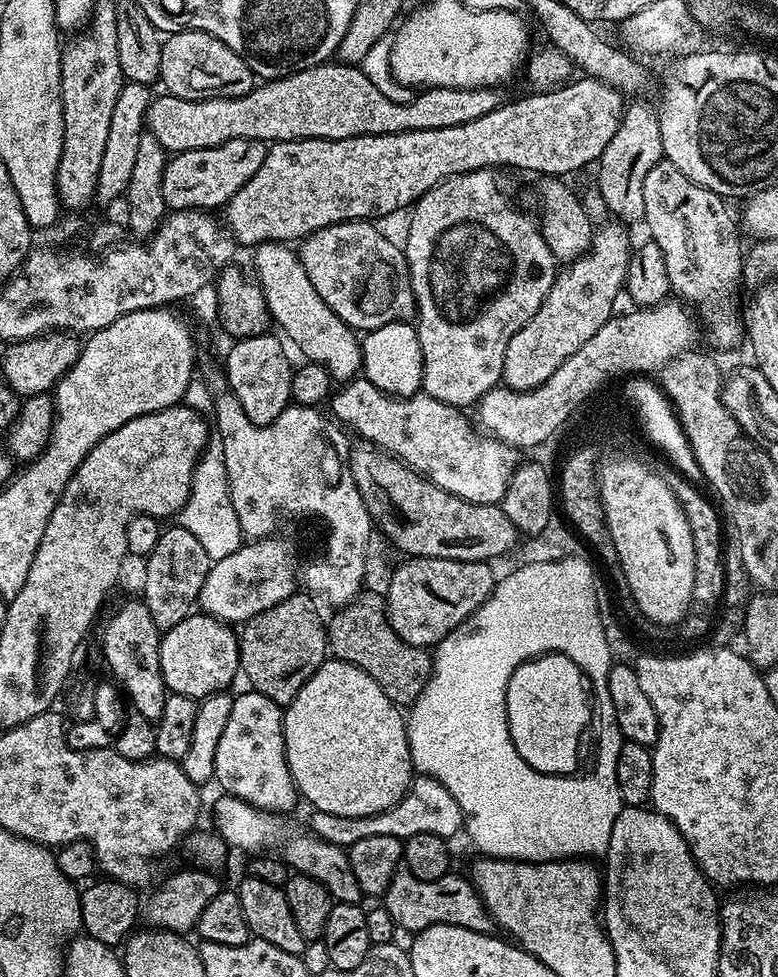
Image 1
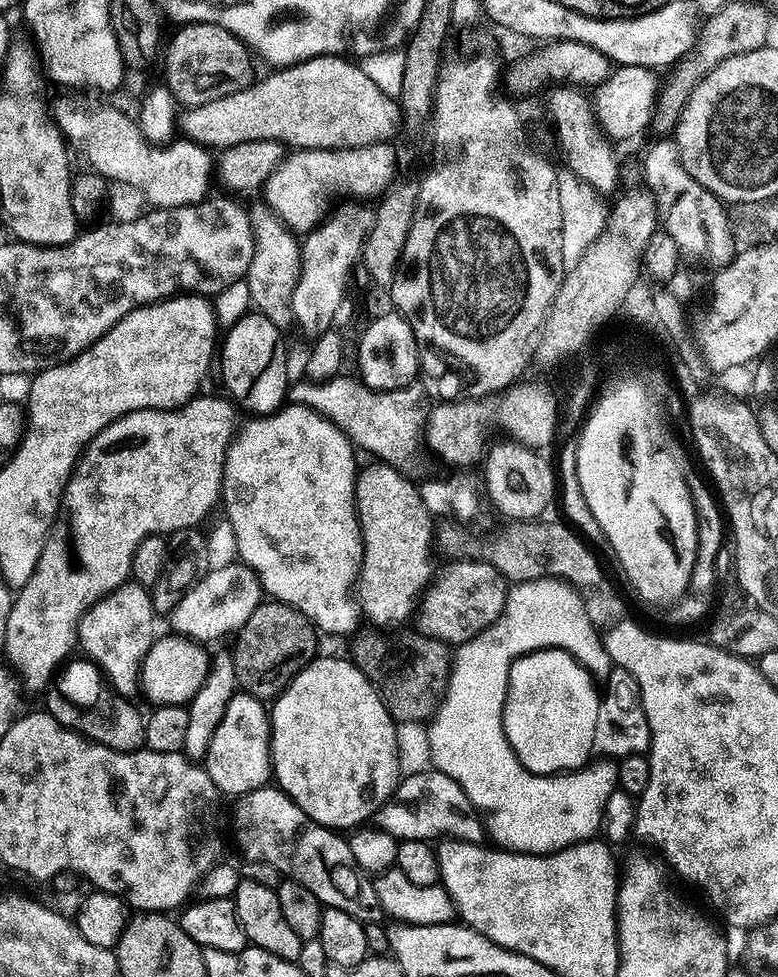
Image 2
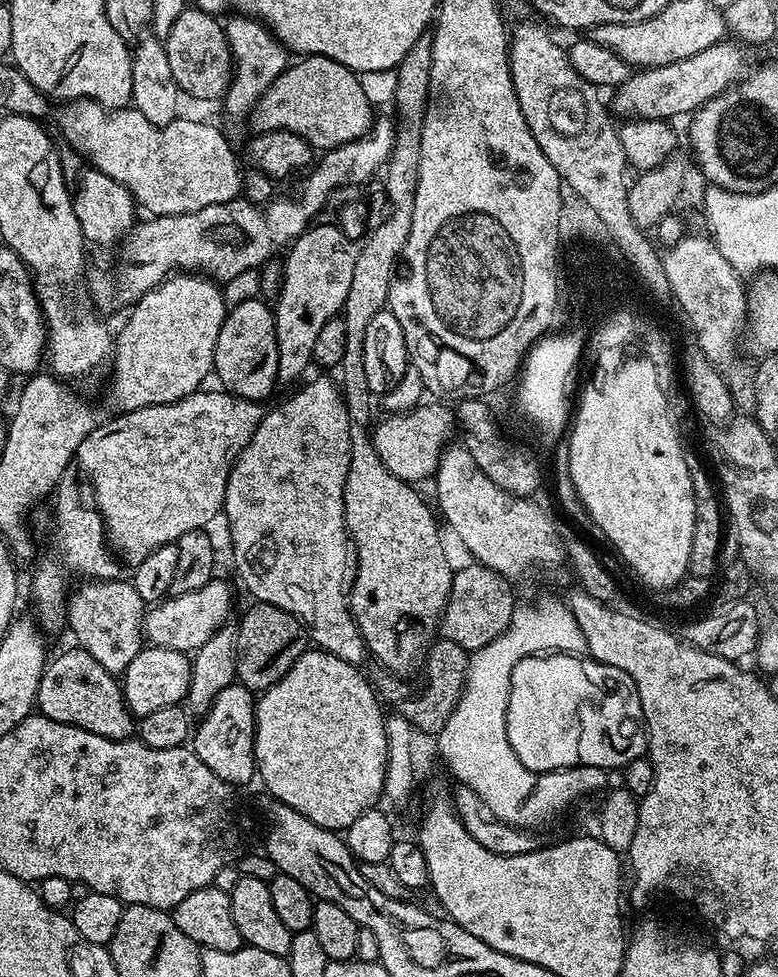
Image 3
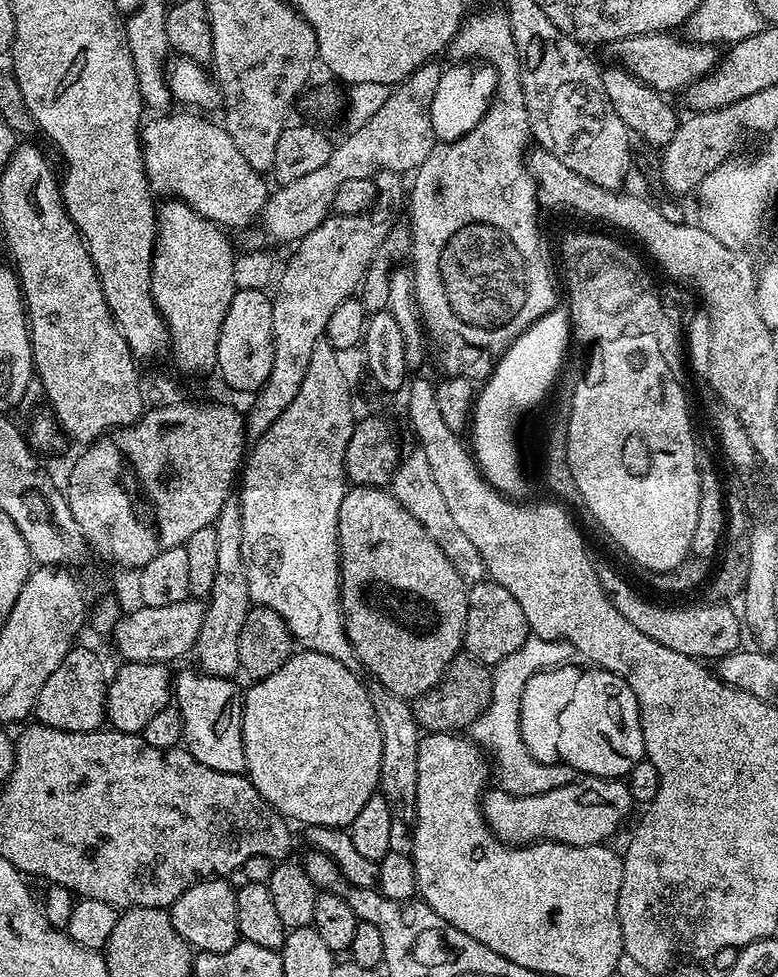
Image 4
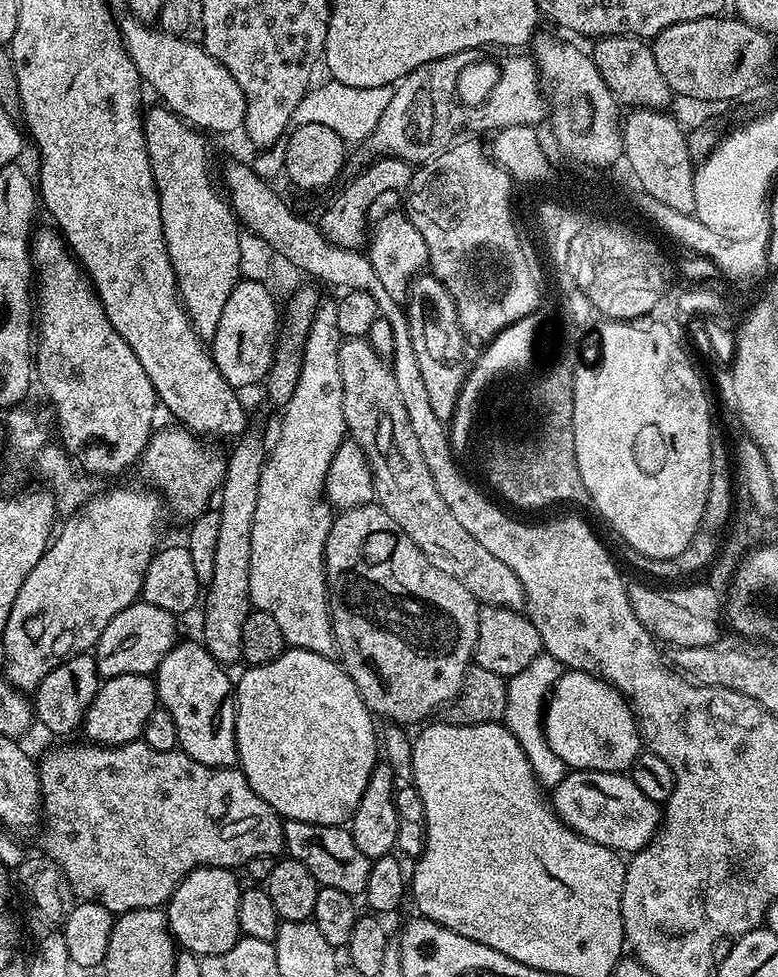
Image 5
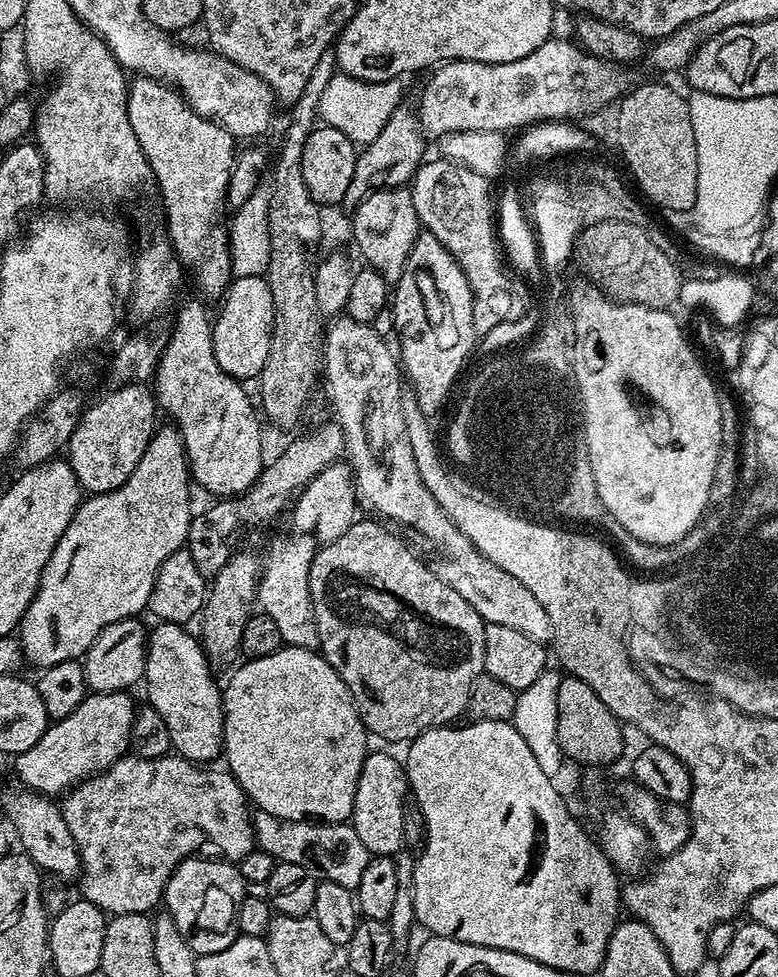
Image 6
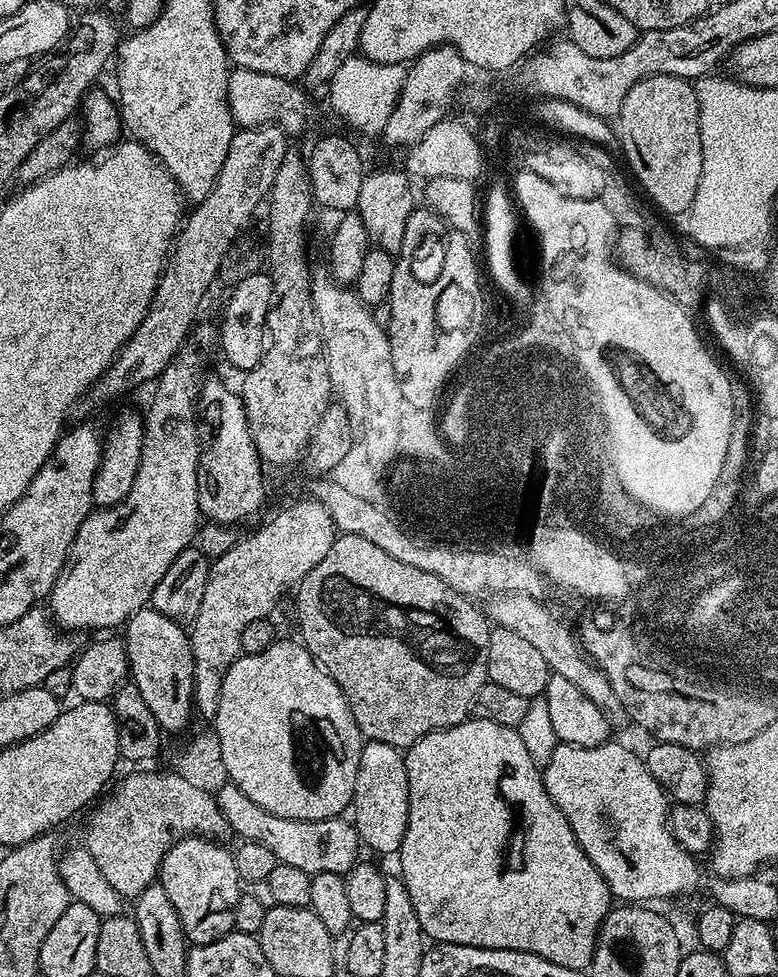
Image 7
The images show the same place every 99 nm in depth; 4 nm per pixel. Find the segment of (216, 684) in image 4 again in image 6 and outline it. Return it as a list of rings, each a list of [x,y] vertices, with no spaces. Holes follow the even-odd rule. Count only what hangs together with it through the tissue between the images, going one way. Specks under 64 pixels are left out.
[[[179,624],[155,625],[156,629],[148,632],[148,657],[144,663],[143,687],[148,687],[147,703],[158,714],[162,714],[162,722],[166,722],[166,730],[170,730],[172,748],[185,760],[208,762],[219,757],[224,750],[224,697],[221,685],[216,685],[212,677],[213,665],[204,653],[204,646],[195,635],[187,631],[187,627]]]

